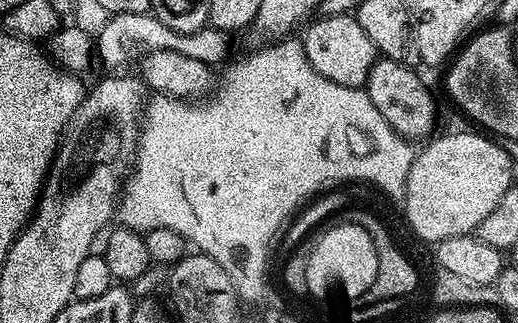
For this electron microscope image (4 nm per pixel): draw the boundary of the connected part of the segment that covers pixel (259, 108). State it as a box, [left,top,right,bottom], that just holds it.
[118,42,414,301]

